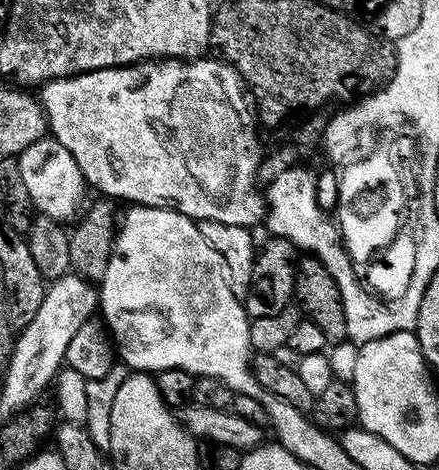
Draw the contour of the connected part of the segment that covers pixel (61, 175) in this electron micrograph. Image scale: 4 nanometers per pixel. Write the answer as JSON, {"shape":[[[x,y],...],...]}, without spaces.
{"shape":[[[45,136],[20,152],[17,160],[25,195],[38,214],[45,214],[61,224],[75,221],[81,215],[86,204],[88,183],[74,156],[56,139]]]}

